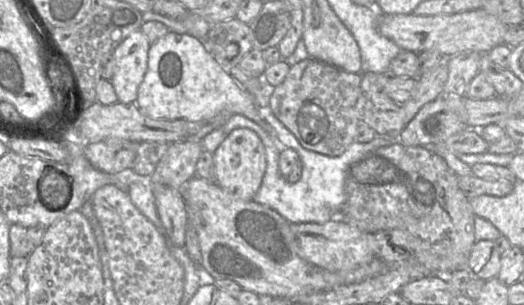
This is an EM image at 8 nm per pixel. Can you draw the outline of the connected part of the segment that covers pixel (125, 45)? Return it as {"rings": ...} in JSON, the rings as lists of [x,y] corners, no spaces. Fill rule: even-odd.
{"rings":[[[139,29],[132,32],[113,51],[114,73],[110,80],[118,97],[118,102],[136,102],[138,88],[142,83],[148,65],[150,42]]]}

